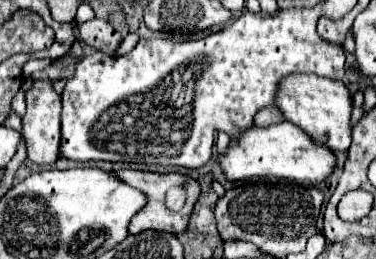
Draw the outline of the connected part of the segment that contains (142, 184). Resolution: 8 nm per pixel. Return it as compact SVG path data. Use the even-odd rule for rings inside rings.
M116 168L112 170L116 178L122 178L122 182L134 186L136 190L142 190L146 194L146 206L134 214L130 220L130 234L140 234L142 230L158 230L158 232L172 232L178 234L186 230L190 214L194 210L194 204L200 196L200 184L184 174L154 174L154 172L140 172L130 168ZM174 194L174 200L172 200Z

